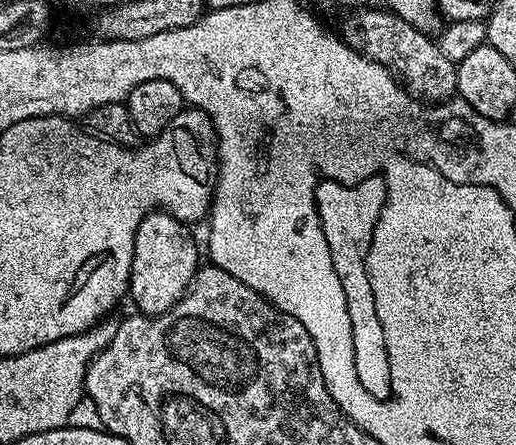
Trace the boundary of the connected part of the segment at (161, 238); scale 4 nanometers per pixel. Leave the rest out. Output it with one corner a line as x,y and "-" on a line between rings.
164,212
149,214
139,224
135,252
131,260
129,273
128,297
141,312
167,312
173,305
189,293
193,282
195,265
193,266
193,242
185,238
186,223
172,218

